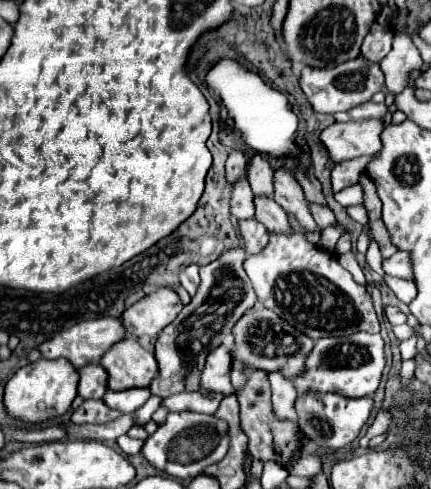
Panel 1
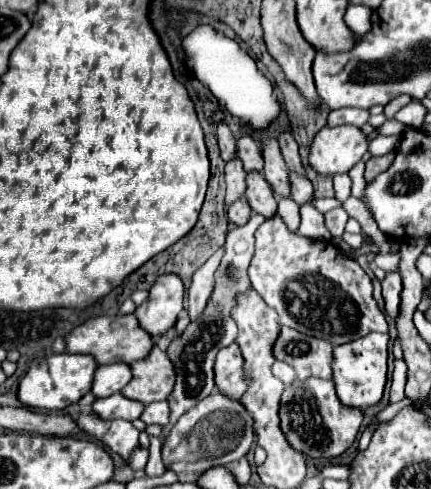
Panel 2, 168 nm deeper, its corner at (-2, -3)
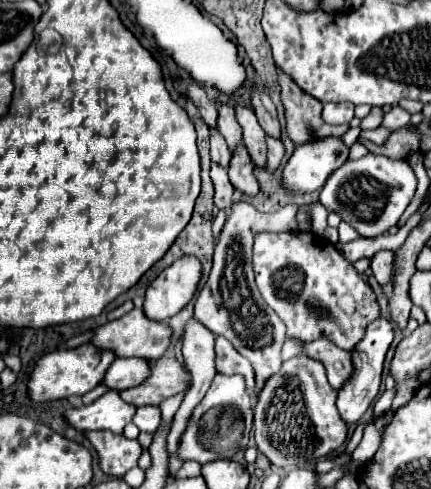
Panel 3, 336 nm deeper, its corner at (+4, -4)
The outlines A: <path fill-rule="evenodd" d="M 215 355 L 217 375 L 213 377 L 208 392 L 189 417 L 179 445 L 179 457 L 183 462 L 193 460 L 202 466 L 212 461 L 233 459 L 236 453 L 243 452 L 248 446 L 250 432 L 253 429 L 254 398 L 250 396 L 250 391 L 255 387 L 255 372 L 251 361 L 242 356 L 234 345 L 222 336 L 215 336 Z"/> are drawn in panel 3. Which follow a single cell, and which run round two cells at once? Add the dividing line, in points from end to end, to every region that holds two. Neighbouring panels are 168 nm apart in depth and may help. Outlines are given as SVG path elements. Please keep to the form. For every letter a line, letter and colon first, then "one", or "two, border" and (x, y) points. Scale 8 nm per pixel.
A: two, border (217, 373), (239, 373), (244, 378), (244, 385), (249, 391)

